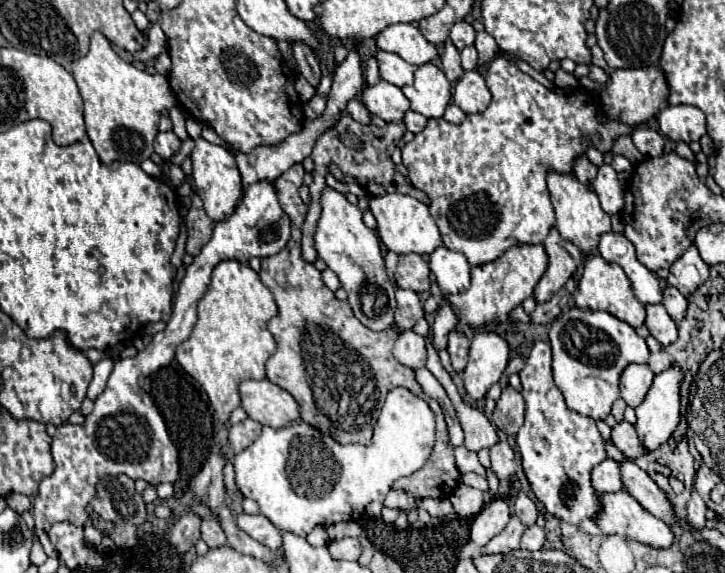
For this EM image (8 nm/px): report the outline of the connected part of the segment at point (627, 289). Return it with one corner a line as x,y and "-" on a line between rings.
599,254
587,258
587,262
585,262
583,276
579,278
579,284
577,284
575,304
579,308
589,306
593,310
605,310
605,312
613,314
615,318
627,322
633,328
639,328
645,322
645,306
635,298
633,286
631,286
631,280
627,278
627,274
621,270
621,266
605,262

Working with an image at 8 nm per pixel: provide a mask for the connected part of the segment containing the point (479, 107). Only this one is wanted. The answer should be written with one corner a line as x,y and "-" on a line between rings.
465,72
463,78
455,84
455,94
453,102
465,112
465,114
475,114
483,112
491,104
491,92
485,86
485,80
481,74

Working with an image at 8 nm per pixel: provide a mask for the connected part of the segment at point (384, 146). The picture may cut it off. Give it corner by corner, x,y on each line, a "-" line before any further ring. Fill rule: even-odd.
345,110
343,114
339,114
339,122
335,122
335,126
331,126
331,130
325,130
313,148
313,162
315,162
315,172
313,172
313,184
309,186
311,192
311,204
307,206
307,218
303,222
303,238
301,238
301,248
303,248
303,258
307,262
315,262
317,252
313,248
313,234
317,228
317,220
321,214
321,194
327,188
325,176
329,174
329,164
335,164
343,176
353,176
357,178
357,182
371,194
371,196
381,196
387,192
399,192
399,194
409,194
425,204
429,204
429,198
417,190
415,186
411,186
405,176
397,170
395,162
391,160
393,154
393,142
397,146
397,142
401,140
401,136
405,134
405,126
403,122
389,122
385,128
377,128
377,126
361,126
357,124
-
357,150
359,150
359,160
357,160

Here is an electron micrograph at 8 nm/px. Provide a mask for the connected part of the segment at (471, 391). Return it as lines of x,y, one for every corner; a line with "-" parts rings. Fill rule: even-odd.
477,332
471,350
469,362
463,370
463,384
467,394
479,402
485,398
487,390
499,382
501,372
505,370
509,360
507,342
493,332

